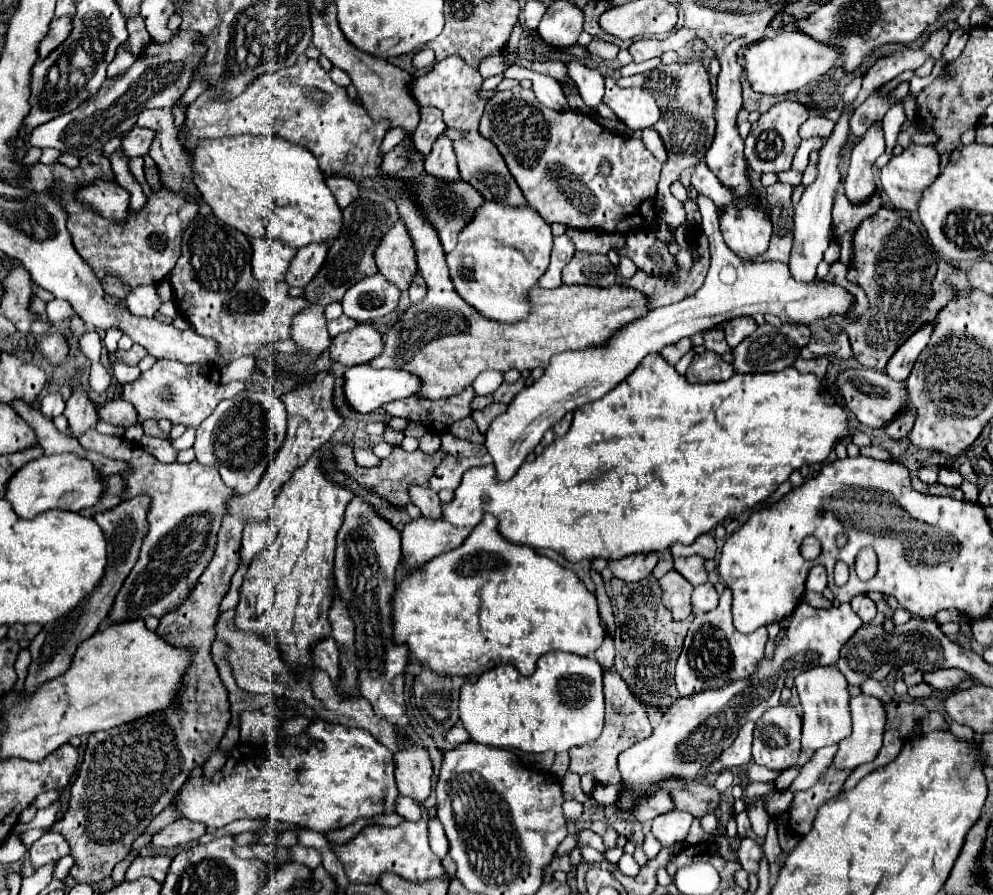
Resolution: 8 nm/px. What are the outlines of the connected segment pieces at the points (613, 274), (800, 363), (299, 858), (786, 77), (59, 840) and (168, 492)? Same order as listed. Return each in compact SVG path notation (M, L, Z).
M575 253L569 265L565 265L565 285L613 285L617 281L617 267L607 255Z
M801 357L795 361L795 367L799 371L811 371L815 373L817 377L823 377L825 375L825 369L827 369L827 357L817 357L817 359L811 359L811 361L803 361Z
M297 844L290 848L290 852L292 854L292 861L306 865L312 870L321 864L322 855L316 849Z
M793 31L793 33L781 33L773 39L765 37L757 41L757 45L751 45L749 49L745 49L743 57L745 57L747 81L757 93L785 95L829 73L833 67L837 67L837 61L843 55L841 55L841 49L835 45L821 43L803 31Z
M45 833L29 849L29 861L31 861L35 871L39 867L43 867L45 863L57 861L57 859L61 859L65 855L69 855L69 845L63 839L63 835L59 835L59 833Z
M89 429L87 433L83 433L79 437L79 443L85 449L97 451L97 453L107 455L111 459L127 461L133 467L131 473L123 473L123 479L127 483L127 491L123 495L125 499L141 495L141 493L145 493L145 495L149 495L153 499L151 507L149 507L149 533L147 533L147 537L143 541L141 555L137 559L133 571L125 579L121 591L117 593L115 603L113 603L113 607L111 607L111 611L107 615L107 623L133 621L133 619L139 619L139 617L145 619L149 615L161 619L165 613L177 609L177 605L181 605L181 601L185 601L185 597L189 595L189 591L197 583L199 575L203 573L205 565L211 561L213 549L215 549L215 541L217 541L217 531L221 527L221 517L225 513L225 501L233 493L225 487L223 481L217 481L217 469L207 467L207 465L199 465L197 461L165 465L165 463L157 461L153 455L145 453L137 443L127 443L125 439L119 439L119 437L101 435L95 429Z

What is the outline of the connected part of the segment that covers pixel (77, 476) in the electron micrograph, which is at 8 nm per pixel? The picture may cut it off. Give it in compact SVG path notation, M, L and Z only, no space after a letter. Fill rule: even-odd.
M61 453L61 455L43 455L31 463L27 463L23 469L19 469L13 475L13 481L9 481L9 489L5 499L13 505L15 513L21 519L33 519L49 509L61 509L61 511L81 511L97 505L105 491L103 475L93 467L91 461L77 457L73 453Z

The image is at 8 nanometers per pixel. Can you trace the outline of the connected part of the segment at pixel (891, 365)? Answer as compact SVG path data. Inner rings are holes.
M935 319L925 323L921 329L917 329L895 353L893 357L889 359L887 367L885 367L885 373L895 379L895 381L905 381L907 375L911 373L911 367L915 363L915 359L919 357L919 353L925 349L925 345L929 343L929 337L933 333L933 327L935 327Z

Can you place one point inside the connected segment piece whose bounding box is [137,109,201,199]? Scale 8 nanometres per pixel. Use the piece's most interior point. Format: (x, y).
(175, 167)

